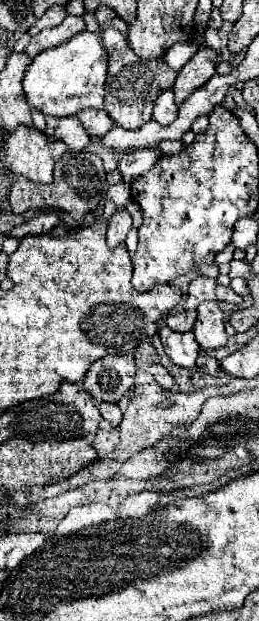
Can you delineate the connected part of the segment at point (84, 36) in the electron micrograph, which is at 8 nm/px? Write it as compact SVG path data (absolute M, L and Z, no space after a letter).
M82 30L66 44L40 52L26 70L24 92L30 106L52 116L74 116L84 108L104 108L104 82L108 68L108 52L102 40L88 30Z

